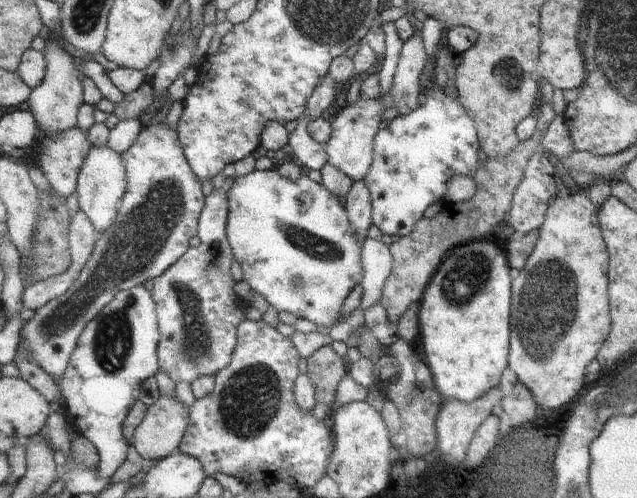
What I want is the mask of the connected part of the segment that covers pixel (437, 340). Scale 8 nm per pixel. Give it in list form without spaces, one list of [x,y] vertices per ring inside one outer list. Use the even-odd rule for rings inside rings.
[[[487,238],[454,249],[418,305],[426,365],[445,399],[471,403],[499,386],[507,370],[511,333],[511,268],[504,244]]]

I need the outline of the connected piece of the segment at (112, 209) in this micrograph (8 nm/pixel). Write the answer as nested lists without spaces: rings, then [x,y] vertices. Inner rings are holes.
[[[92,145],[78,177],[78,204],[99,232],[114,225],[127,188],[128,171],[122,154],[108,145]]]

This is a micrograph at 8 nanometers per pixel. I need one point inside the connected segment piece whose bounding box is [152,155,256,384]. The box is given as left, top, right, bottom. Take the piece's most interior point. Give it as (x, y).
(199, 314)

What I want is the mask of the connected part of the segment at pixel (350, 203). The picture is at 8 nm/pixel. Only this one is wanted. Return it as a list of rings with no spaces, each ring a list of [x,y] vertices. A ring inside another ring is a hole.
[[[363,181],[354,182],[351,193],[343,206],[348,212],[348,218],[356,238],[364,243],[367,239],[367,232],[373,224],[373,216],[371,216],[372,197]]]

